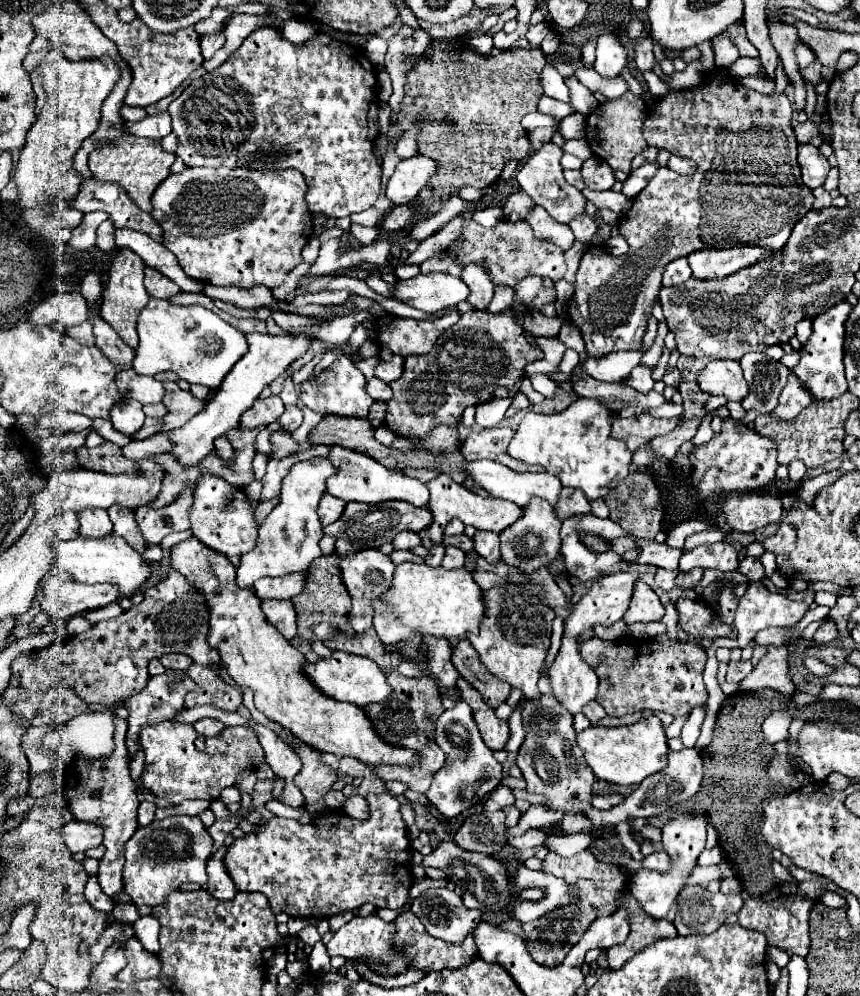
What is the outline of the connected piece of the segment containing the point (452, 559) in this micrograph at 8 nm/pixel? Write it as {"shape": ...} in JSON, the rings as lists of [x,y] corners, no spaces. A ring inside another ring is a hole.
{"shape":[[[448,545],[442,565],[444,567],[460,567],[460,565],[464,565],[464,551],[454,547],[454,545]]]}

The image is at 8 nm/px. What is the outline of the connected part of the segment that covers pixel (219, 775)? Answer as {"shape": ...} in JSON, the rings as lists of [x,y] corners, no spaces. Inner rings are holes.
{"shape":[[[168,719],[140,731],[140,745],[146,755],[146,765],[140,775],[142,785],[152,795],[170,801],[172,805],[180,805],[186,799],[214,801],[224,787],[234,785],[234,779],[242,769],[254,769],[264,761],[258,737],[246,725],[226,727],[222,735],[206,739],[196,733],[190,723]]]}

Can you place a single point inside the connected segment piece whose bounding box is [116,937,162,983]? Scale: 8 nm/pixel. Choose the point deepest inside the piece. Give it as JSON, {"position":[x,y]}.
{"position":[140,964]}

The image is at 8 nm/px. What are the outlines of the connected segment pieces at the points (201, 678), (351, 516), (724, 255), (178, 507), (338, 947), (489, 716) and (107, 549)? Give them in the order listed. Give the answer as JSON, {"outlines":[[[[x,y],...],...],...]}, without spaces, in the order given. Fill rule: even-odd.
{"outlines":[[[[196,663],[186,673],[198,683],[198,689],[186,695],[184,703],[186,709],[196,707],[196,705],[212,705],[216,709],[232,713],[242,704],[240,689],[226,683],[218,673],[210,671],[210,667]]],[[[388,501],[388,503],[378,503],[378,505],[364,505],[364,503],[348,503],[342,517],[334,521],[332,525],[324,527],[324,533],[336,539],[336,553],[346,555],[346,553],[358,553],[364,549],[376,549],[384,543],[390,543],[396,533],[408,529],[408,531],[422,531],[432,523],[432,515],[426,507],[412,507],[410,503],[404,501]]],[[[740,245],[732,249],[702,249],[690,253],[688,263],[696,279],[722,279],[744,267],[752,267],[764,259],[770,259],[776,253],[782,253],[782,249],[772,251],[768,247],[756,245]]],[[[192,489],[182,491],[182,495],[162,509],[138,507],[136,509],[136,523],[146,539],[148,545],[160,543],[172,531],[186,531],[190,527],[188,509],[192,505]]],[[[368,915],[368,917],[354,917],[352,921],[348,921],[344,927],[340,927],[334,937],[330,939],[330,943],[326,945],[326,951],[330,957],[334,955],[342,955],[346,959],[354,959],[354,961],[368,961],[368,963],[388,963],[392,973],[402,973],[408,967],[408,961],[404,959],[404,955],[398,955],[398,951],[392,945],[394,939],[394,923],[386,923],[376,915]]],[[[458,679],[456,687],[460,689],[462,699],[472,707],[472,713],[474,713],[474,719],[478,723],[478,729],[480,729],[484,743],[492,751],[504,749],[504,743],[508,743],[508,735],[510,735],[508,721],[498,719],[494,709],[488,707],[488,703],[484,703],[484,699],[480,699],[480,693],[474,687],[468,687],[468,681]]],[[[110,533],[104,539],[86,539],[84,535],[76,535],[76,539],[68,539],[68,541],[52,541],[54,549],[56,549],[56,565],[64,567],[74,581],[78,583],[116,583],[120,587],[122,595],[130,595],[134,593],[146,579],[148,579],[148,567],[142,565],[142,557],[140,553],[136,553],[132,547],[128,547],[128,543]]]]}

